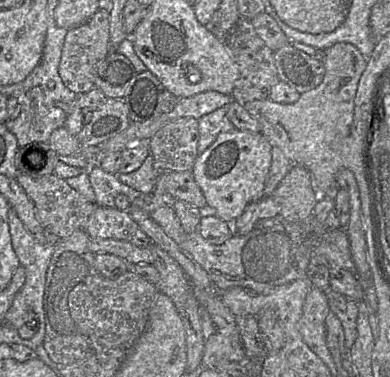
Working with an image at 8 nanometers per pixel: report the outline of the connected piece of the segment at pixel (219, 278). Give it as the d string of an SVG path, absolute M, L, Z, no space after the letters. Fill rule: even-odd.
M100 166L91 168L88 173L90 184L94 190L95 203L99 206L115 207L115 197L119 194L125 195L131 205L135 205L144 210L160 227L162 230L172 238L183 250L187 251L191 258L196 261L207 272L213 285L218 291L225 291L232 287L243 287L256 292L269 291L280 285L284 285L308 277L312 283L312 288L308 292L308 297L313 289L320 290L323 294L330 298L330 310L339 319L344 331L345 346L350 349L357 338L357 318L359 314L359 301L354 301L346 297L346 309L339 310L333 305L331 299L331 292L329 290L329 277L332 269L347 269L355 271L355 264L352 259L349 238L345 228L326 228L325 224L318 224L316 220L311 218L308 220L285 220L279 214L275 218L278 223L268 228L253 228L246 235L232 235L228 240L220 245L208 243L198 231L186 233L171 205L164 202L163 196L154 196L153 192L150 194L141 193L124 183L122 183L116 174L104 171ZM296 247L312 247L312 256L309 258L309 263L306 269L298 268L298 261L296 259Z

